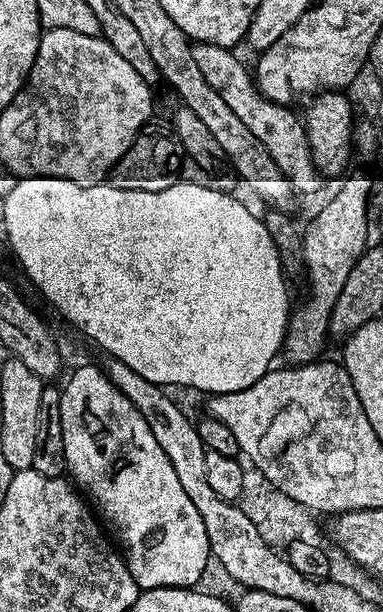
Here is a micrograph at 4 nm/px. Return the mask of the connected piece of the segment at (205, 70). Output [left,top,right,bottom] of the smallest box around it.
[191,43,319,193]

